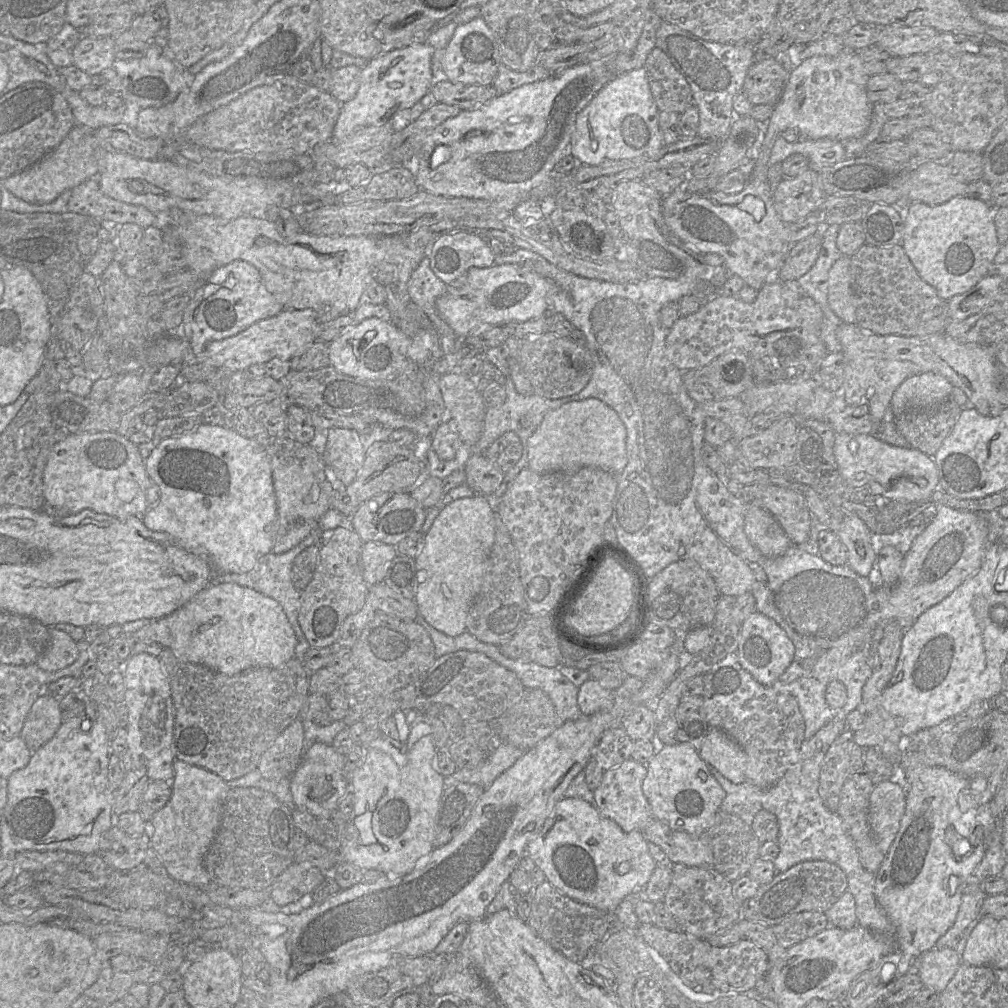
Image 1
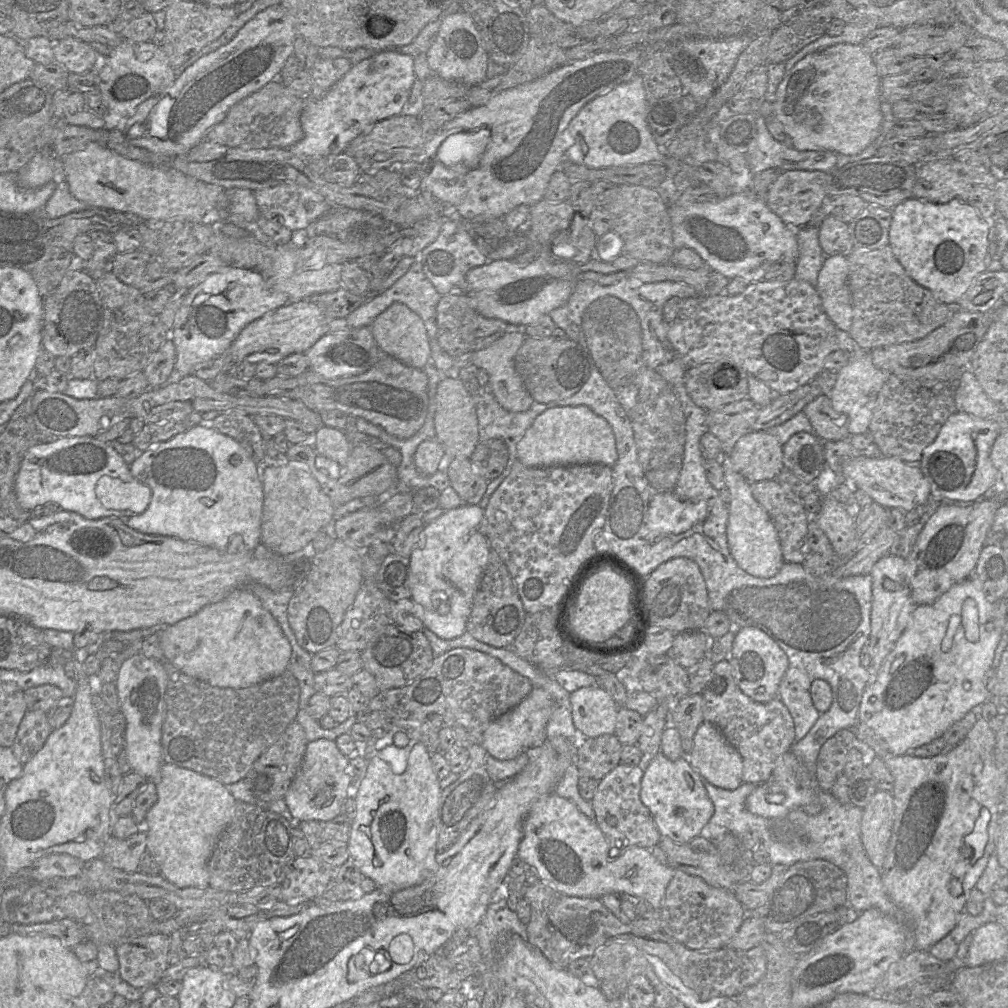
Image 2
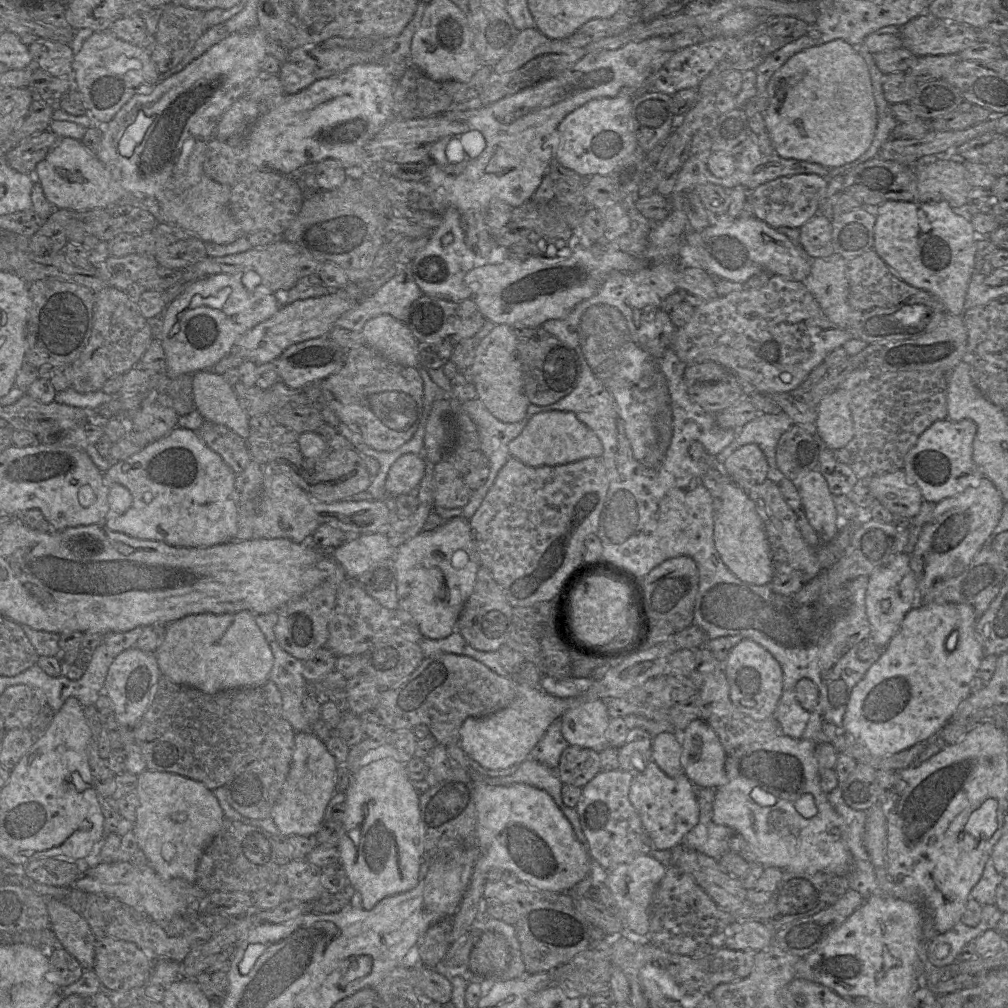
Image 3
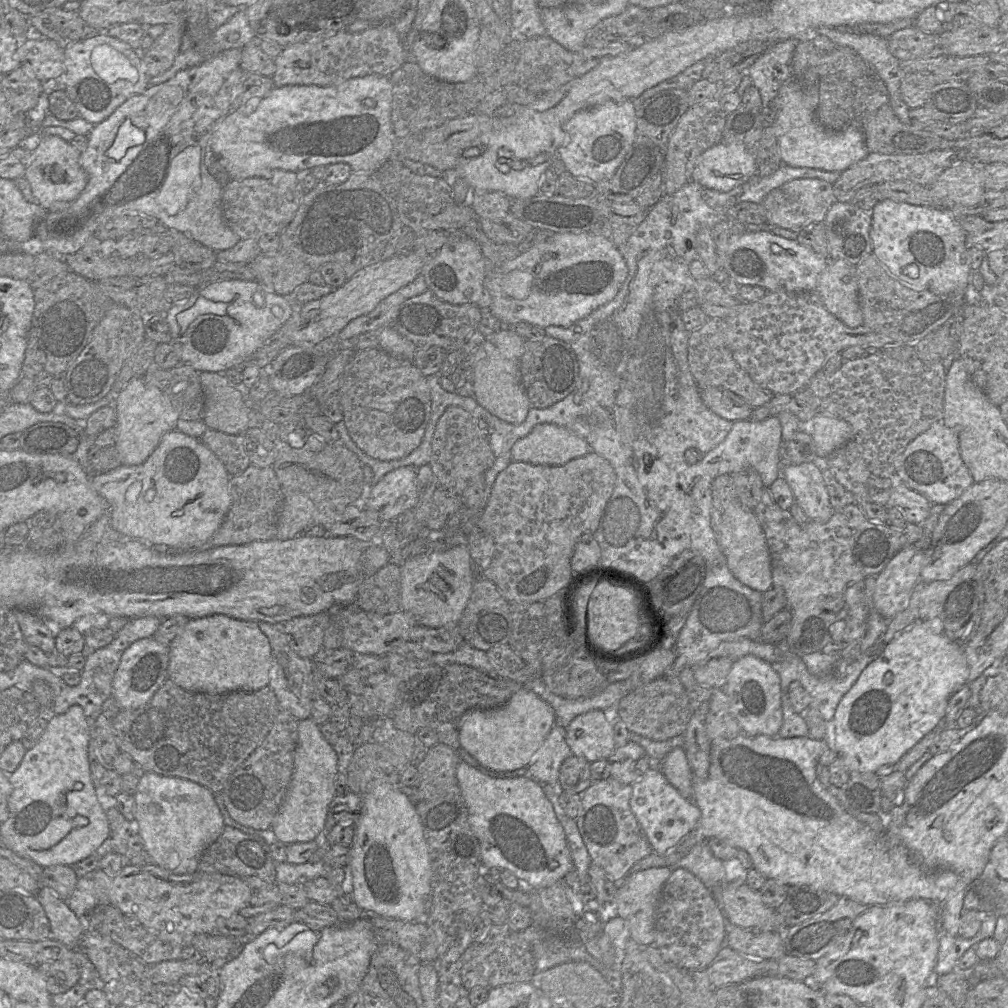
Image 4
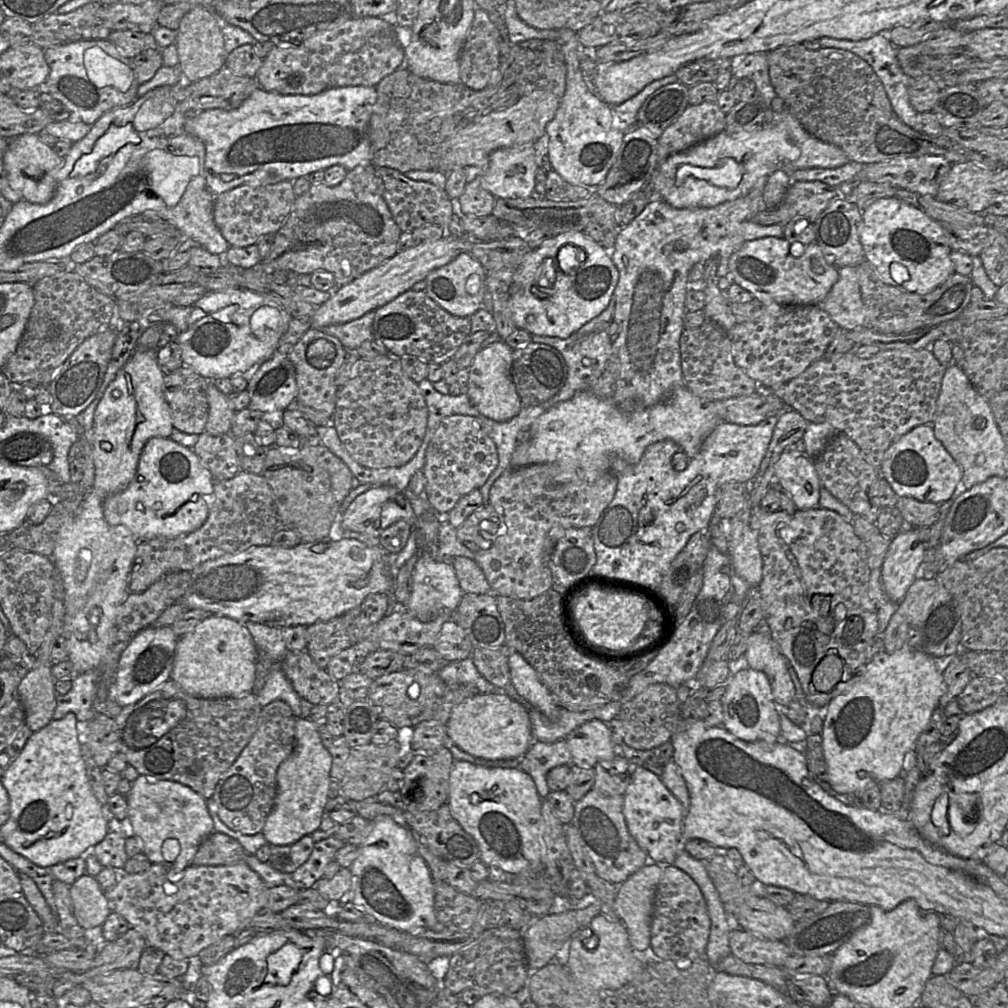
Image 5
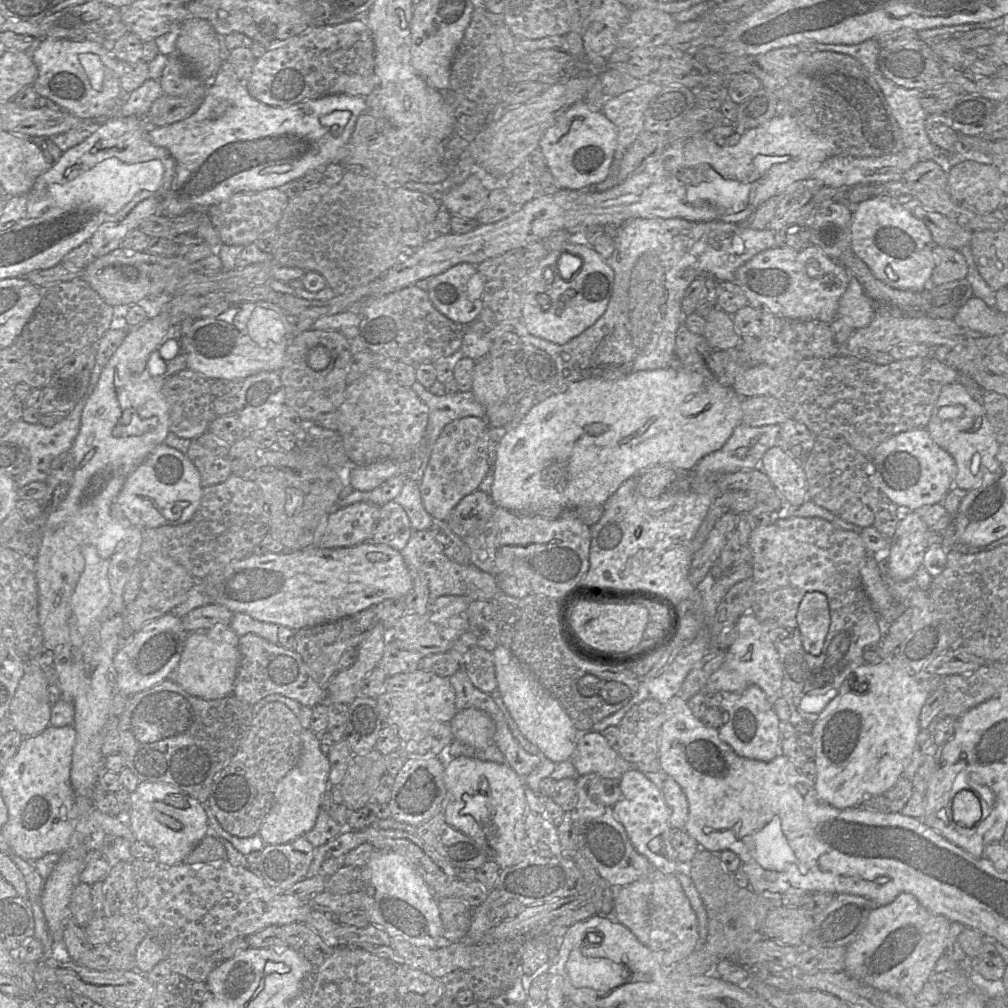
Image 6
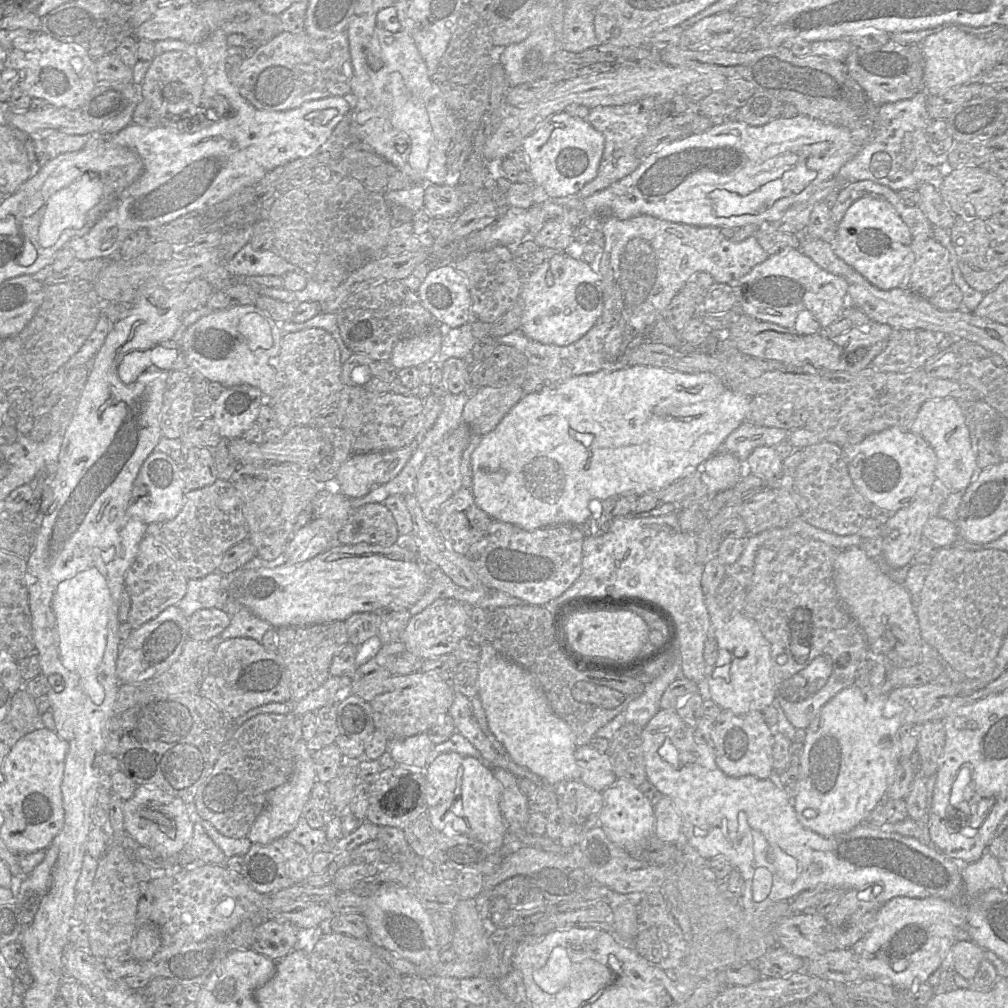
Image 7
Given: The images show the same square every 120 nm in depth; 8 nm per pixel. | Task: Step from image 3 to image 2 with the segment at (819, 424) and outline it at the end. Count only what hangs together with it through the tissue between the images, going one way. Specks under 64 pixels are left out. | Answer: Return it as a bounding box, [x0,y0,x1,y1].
[829,348,888,436]

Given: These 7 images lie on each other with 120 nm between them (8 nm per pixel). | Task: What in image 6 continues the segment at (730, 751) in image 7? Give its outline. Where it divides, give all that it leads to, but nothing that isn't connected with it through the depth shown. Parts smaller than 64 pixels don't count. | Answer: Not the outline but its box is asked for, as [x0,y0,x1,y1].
[718,685,782,762]

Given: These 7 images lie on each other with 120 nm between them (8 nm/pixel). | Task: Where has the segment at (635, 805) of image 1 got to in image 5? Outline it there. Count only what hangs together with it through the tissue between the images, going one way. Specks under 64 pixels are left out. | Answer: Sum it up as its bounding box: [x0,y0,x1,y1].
[571,788,649,886]

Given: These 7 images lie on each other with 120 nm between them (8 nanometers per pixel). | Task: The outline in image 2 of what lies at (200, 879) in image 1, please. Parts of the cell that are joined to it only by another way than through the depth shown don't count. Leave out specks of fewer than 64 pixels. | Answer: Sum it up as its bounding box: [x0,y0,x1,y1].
[142,763,236,888]

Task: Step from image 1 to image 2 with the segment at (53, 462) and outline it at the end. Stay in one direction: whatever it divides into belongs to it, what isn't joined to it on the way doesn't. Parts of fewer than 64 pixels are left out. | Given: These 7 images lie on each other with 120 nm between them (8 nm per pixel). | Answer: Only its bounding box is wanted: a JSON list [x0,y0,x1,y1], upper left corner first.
[14,436,137,520]

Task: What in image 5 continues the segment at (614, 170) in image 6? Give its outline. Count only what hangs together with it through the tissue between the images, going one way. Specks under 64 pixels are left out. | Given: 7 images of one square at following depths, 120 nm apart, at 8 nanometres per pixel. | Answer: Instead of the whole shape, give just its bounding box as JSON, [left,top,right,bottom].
[613,76,668,132]

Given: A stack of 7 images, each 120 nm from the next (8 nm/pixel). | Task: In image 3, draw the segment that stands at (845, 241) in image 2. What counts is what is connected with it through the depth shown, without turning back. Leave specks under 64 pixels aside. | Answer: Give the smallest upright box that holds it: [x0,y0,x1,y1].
[800,214,836,258]

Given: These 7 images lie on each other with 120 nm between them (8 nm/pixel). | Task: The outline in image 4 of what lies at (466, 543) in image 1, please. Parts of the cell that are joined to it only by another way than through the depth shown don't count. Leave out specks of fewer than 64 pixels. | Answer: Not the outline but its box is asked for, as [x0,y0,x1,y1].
[401,545,479,628]

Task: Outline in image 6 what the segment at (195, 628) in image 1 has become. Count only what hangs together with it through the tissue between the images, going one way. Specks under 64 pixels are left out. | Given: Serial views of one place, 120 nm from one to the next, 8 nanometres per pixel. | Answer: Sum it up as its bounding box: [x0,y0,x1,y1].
[171,624,240,700]

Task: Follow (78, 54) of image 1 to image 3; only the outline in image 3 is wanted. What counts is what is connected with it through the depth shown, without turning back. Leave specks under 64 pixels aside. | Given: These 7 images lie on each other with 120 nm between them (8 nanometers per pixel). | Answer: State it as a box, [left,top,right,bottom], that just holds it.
[28,40,74,77]

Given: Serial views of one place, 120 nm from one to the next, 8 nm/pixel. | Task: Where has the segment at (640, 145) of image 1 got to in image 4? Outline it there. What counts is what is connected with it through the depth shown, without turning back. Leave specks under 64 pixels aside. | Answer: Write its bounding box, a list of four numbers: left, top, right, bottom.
[557,100,637,183]

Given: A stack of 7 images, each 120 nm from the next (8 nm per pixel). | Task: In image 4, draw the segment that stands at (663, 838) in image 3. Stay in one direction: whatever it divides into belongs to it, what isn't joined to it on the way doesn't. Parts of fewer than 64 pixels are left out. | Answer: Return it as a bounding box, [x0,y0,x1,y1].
[630,768,700,855]

